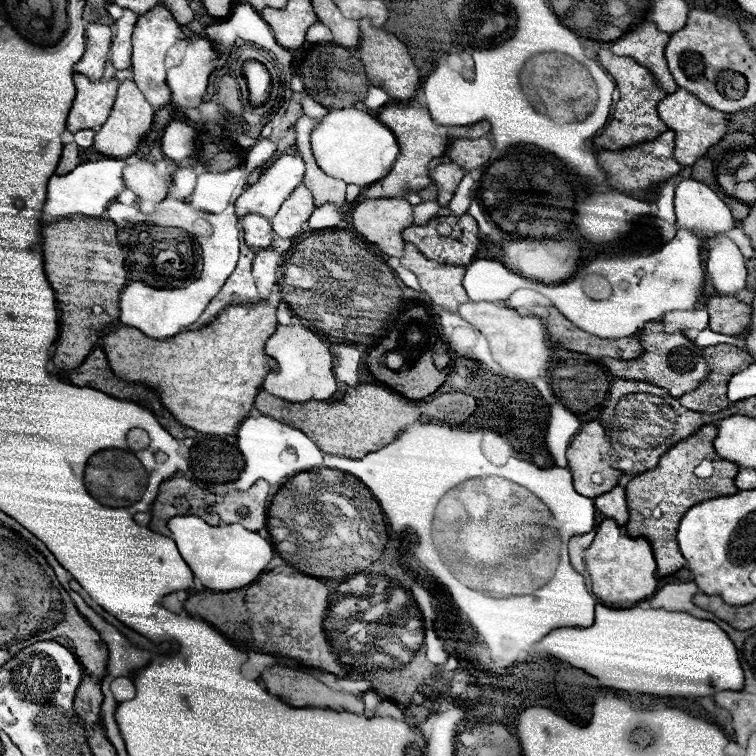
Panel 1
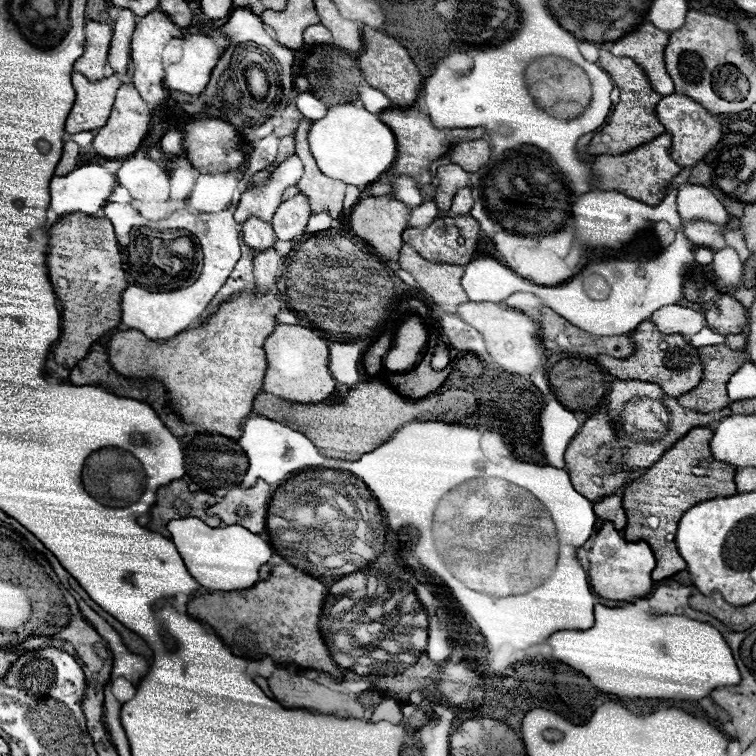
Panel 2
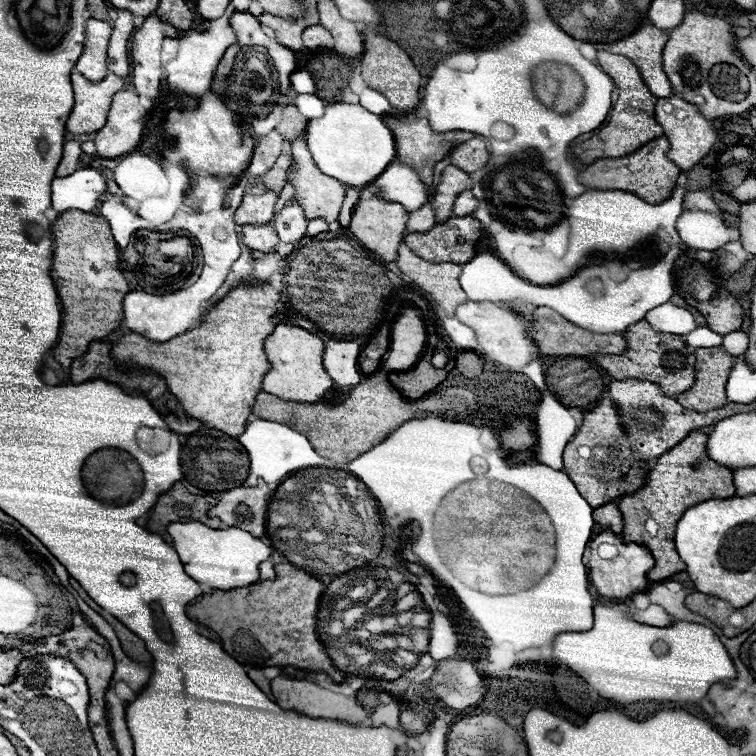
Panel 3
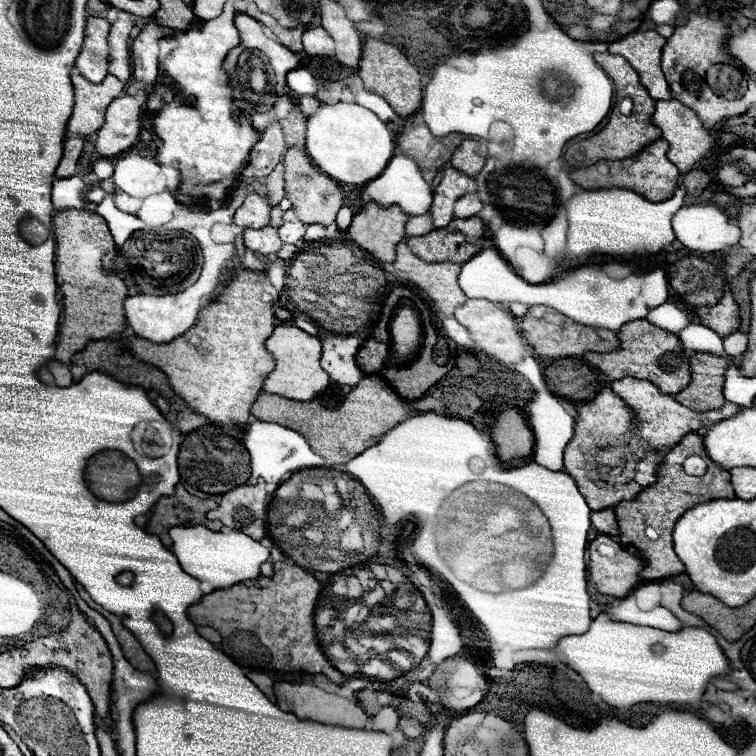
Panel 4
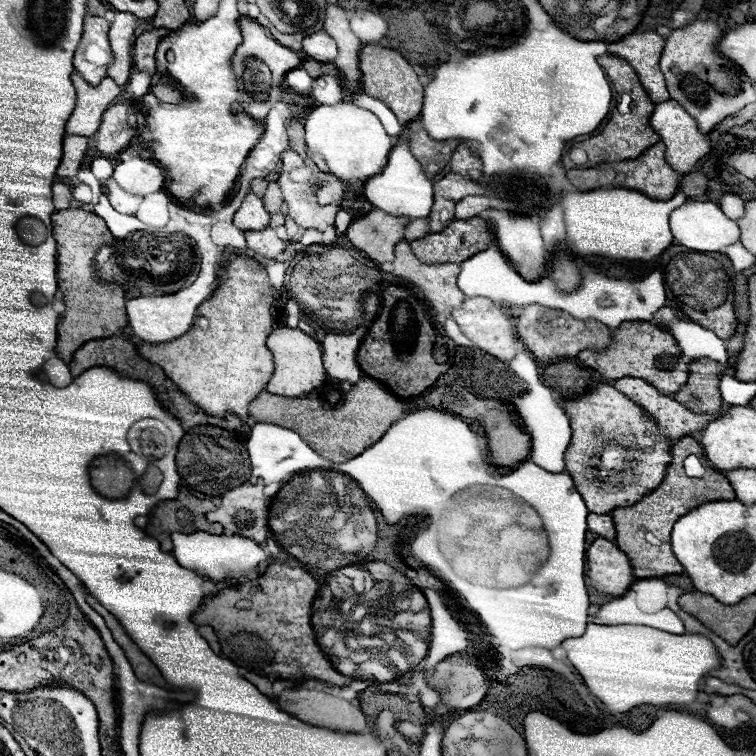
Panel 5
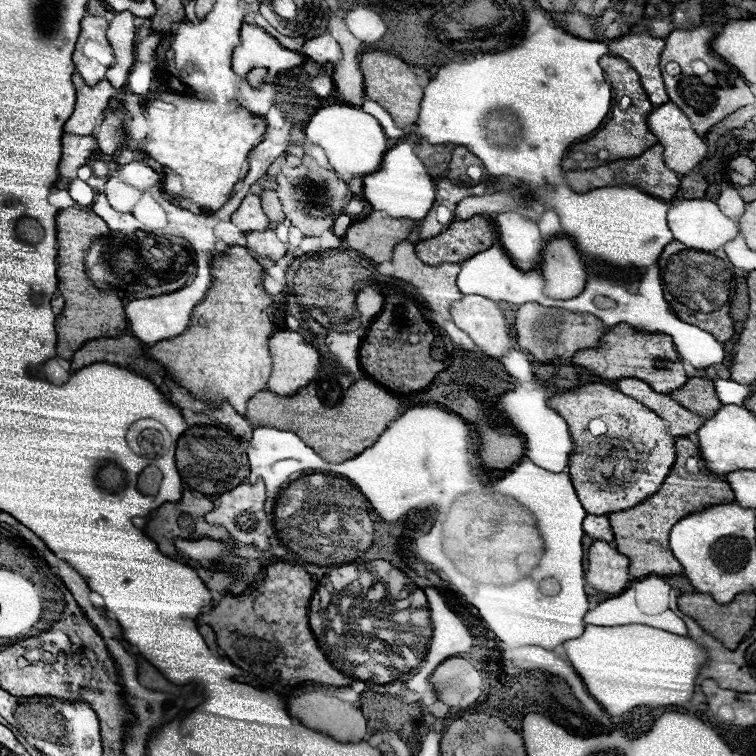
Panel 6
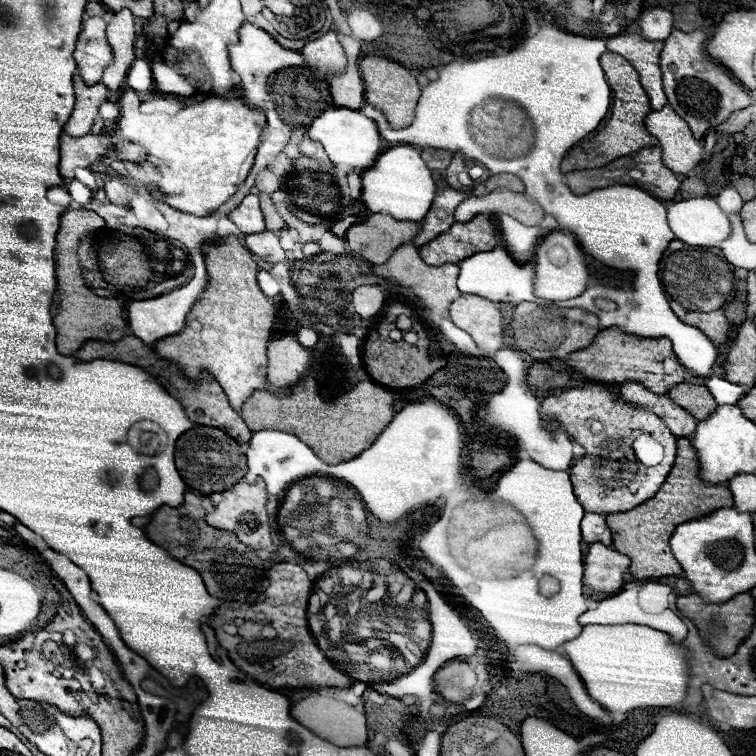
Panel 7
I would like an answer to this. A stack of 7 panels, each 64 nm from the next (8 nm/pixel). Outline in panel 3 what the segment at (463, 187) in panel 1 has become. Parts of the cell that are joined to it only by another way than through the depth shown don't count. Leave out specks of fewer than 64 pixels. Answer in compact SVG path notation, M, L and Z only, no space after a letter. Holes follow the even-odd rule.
M464 190L454 202L454 216L468 216L478 208L478 200L472 196L470 190Z

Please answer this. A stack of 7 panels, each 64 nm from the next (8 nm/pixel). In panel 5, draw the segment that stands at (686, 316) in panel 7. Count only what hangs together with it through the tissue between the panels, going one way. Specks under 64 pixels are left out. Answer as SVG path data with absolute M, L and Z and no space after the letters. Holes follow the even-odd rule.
M726 300L722 306L708 310L708 312L694 310L694 308L688 308L688 306L682 306L682 312L684 312L684 316L690 316L692 322L696 322L696 324L712 330L714 334L718 334L722 340L732 338L734 332L736 332L736 326L738 326L732 300Z

